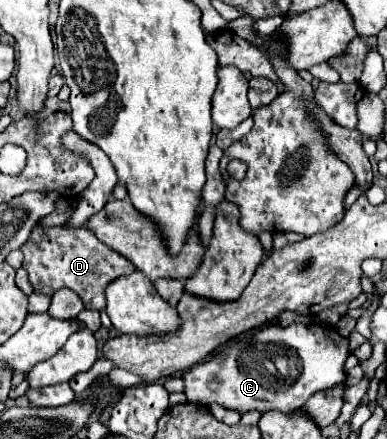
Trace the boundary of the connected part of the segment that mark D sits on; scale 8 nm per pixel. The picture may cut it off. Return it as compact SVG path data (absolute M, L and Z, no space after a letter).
M36 224L28 242L20 250L24 252L22 268L28 272L28 280L36 292L52 296L60 288L70 288L90 310L104 310L104 288L118 276L132 274L136 270L128 258L104 246L86 226L44 228Z

